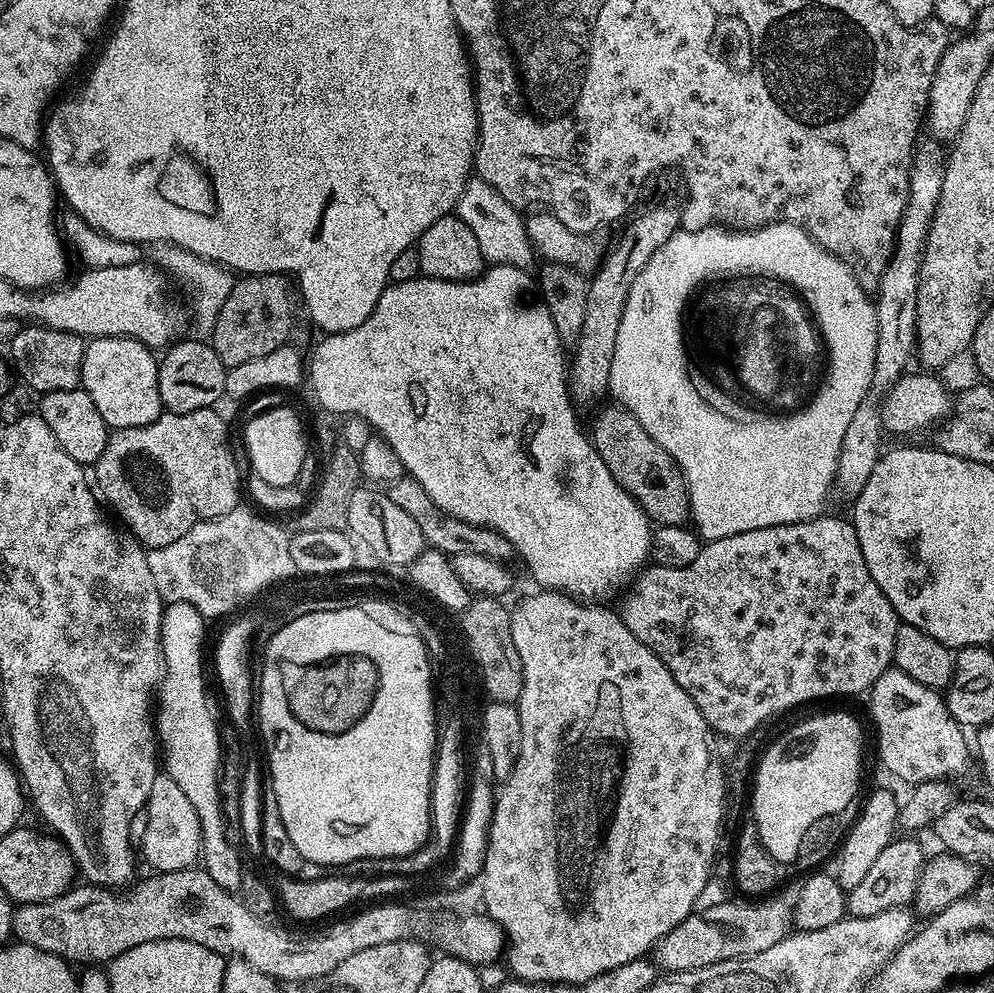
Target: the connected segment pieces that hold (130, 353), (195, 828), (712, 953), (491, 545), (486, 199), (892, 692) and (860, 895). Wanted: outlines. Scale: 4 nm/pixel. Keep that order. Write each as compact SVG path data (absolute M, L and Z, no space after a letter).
M98 336L89 339L84 346L82 358L82 378L80 387L98 406L98 414L106 421L109 429L141 428L157 420L162 414L160 395L158 394L158 370L160 369L153 349L147 348L141 340L126 338L125 336Z
M157 774L144 813L146 830L142 837L144 843L142 860L152 867L149 869L157 873L186 870L201 859L202 830L198 822L198 814L194 814L194 806L190 806L190 798L186 798L186 794L179 788L178 782L174 782L174 778L170 778L167 774Z
M781 894L767 898L729 898L710 910L692 911L670 934L666 934L654 949L654 963L665 973L685 972L727 960L762 954L789 935L794 924L794 904Z
M405 474L400 480L387 485L386 491L390 502L396 503L401 510L406 510L406 514L410 514L410 518L414 518L418 530L422 530L425 545L429 549L442 552L449 558L454 554L486 554L490 558L505 562L513 559L512 544L506 537L492 528L474 526L470 522L462 522L446 514L446 510L437 506L434 498L430 498L430 494L426 494L426 490L422 490L422 486L418 486L418 482L411 476Z
M479 178L469 179L454 212L462 222L466 222L466 226L470 226L470 230L474 230L474 238L478 238L478 250L482 250L489 265L512 264L523 269L529 267L528 263L534 259L534 251L528 240L525 217L513 204L508 204L506 198L494 190L494 186Z
M893 666L874 681L866 699L876 723L876 744L880 747L880 760L886 771L893 772L900 780L909 780L909 785L915 786L927 780L948 780L967 770L970 744L964 741L965 729L950 714L945 697L937 689L914 682L910 674L902 674Z
M904 834L894 838L878 854L876 861L866 870L858 886L847 889L846 912L848 916L873 916L882 914L891 908L903 908L911 905L916 898L916 887L920 881L920 871L926 863L924 848L911 835Z

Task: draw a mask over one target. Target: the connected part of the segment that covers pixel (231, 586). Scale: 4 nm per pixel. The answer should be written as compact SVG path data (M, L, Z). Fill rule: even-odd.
M237 506L224 516L186 530L170 546L151 549L148 565L160 597L168 604L194 606L205 618L220 618L220 610L231 613L244 596L255 597L265 588L289 579L296 572L294 558L290 558L289 533L272 521L275 519L252 512Z

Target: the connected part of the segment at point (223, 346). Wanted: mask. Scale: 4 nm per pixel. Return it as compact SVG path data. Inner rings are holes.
M283 273L244 276L233 283L210 333L212 349L218 358L222 358L225 368L242 366L242 362L262 358L289 343L288 335L292 332L292 319L296 312L292 309L292 292L288 283L289 277Z

